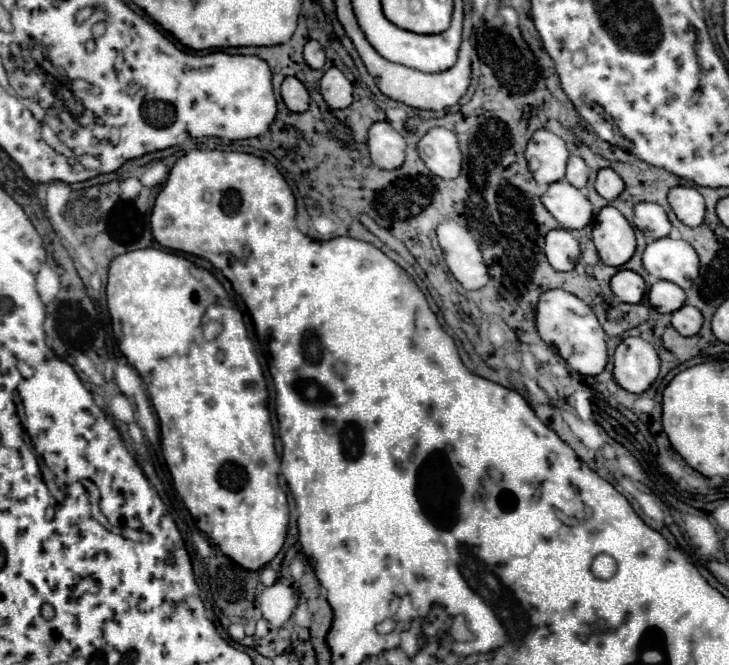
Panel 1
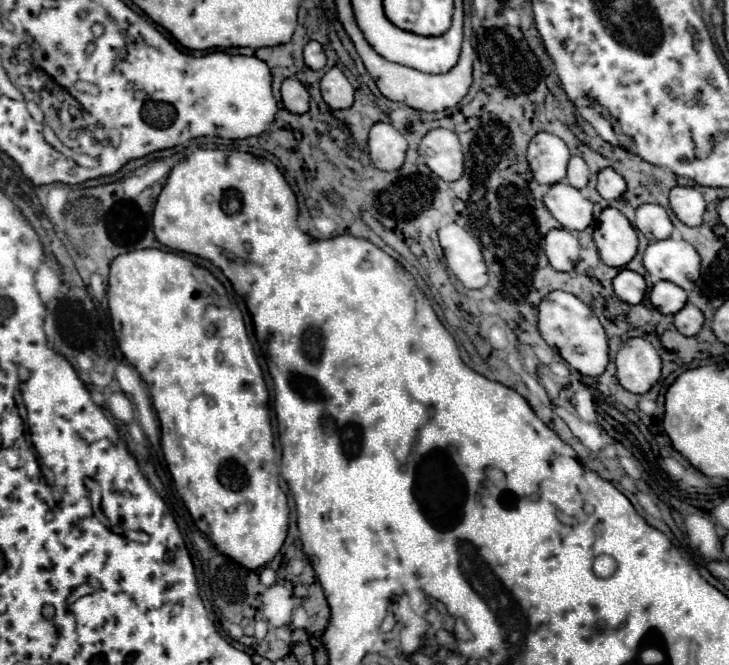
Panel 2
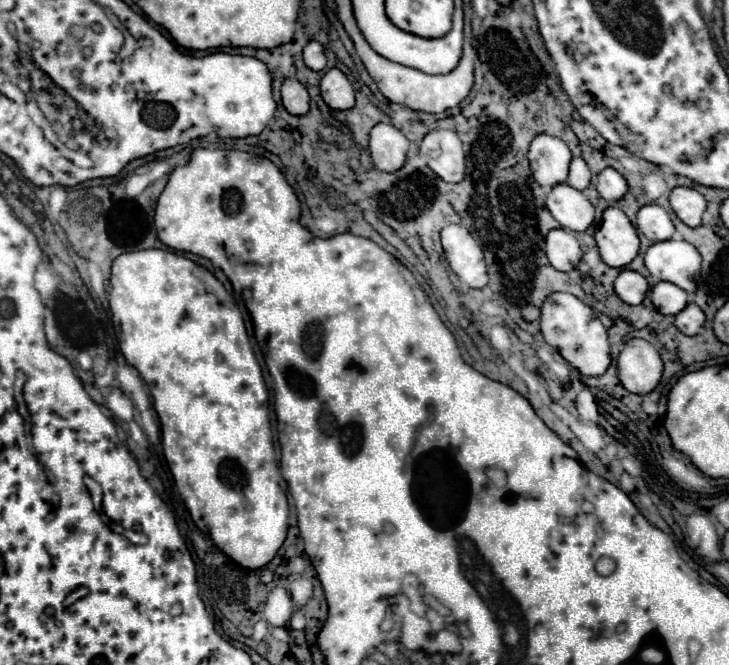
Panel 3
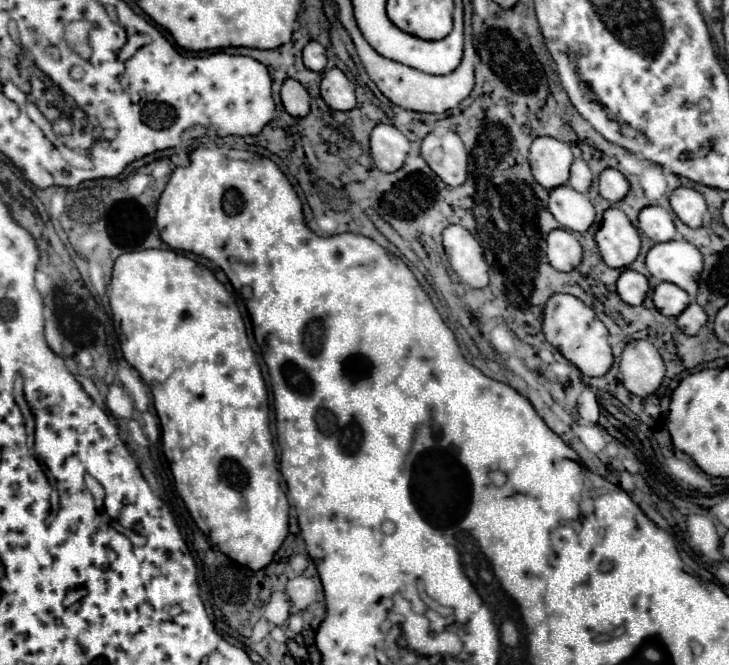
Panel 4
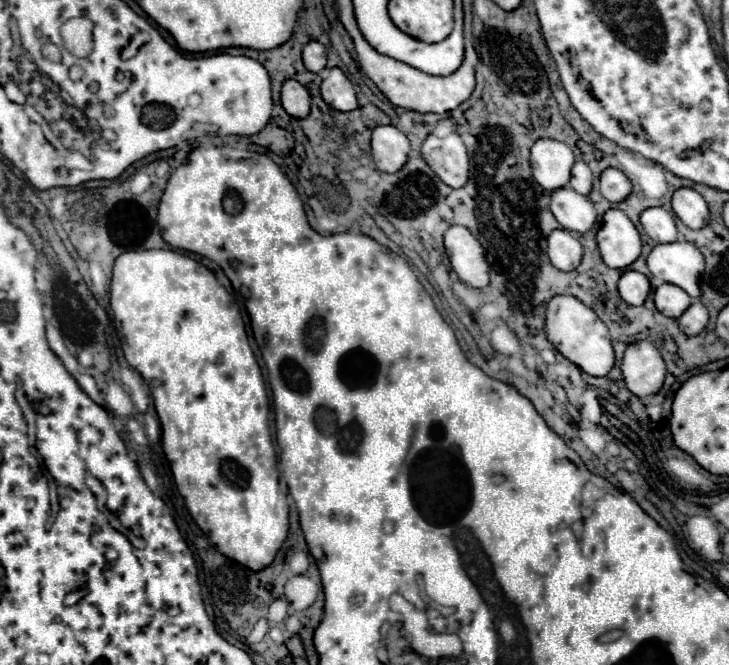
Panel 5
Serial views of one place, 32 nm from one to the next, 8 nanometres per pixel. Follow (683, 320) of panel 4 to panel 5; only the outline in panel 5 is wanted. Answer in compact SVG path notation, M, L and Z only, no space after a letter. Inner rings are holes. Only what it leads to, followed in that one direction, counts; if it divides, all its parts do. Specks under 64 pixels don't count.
M694 300L692 306L678 318L678 324L686 336L696 336L706 328L708 318L708 310L700 304L700 300Z

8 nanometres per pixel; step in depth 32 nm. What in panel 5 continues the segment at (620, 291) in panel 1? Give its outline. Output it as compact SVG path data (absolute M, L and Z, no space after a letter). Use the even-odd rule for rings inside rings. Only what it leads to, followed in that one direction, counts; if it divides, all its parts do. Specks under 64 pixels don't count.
M626 270L618 282L618 290L624 302L628 302L630 306L642 306L650 294L650 282L644 274Z

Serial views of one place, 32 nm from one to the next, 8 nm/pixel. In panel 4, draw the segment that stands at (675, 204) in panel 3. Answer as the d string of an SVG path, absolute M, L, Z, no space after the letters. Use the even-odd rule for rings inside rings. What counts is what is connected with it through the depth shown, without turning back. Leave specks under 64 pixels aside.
M676 188L670 196L674 214L690 228L702 226L702 216L706 214L706 200L694 188Z

